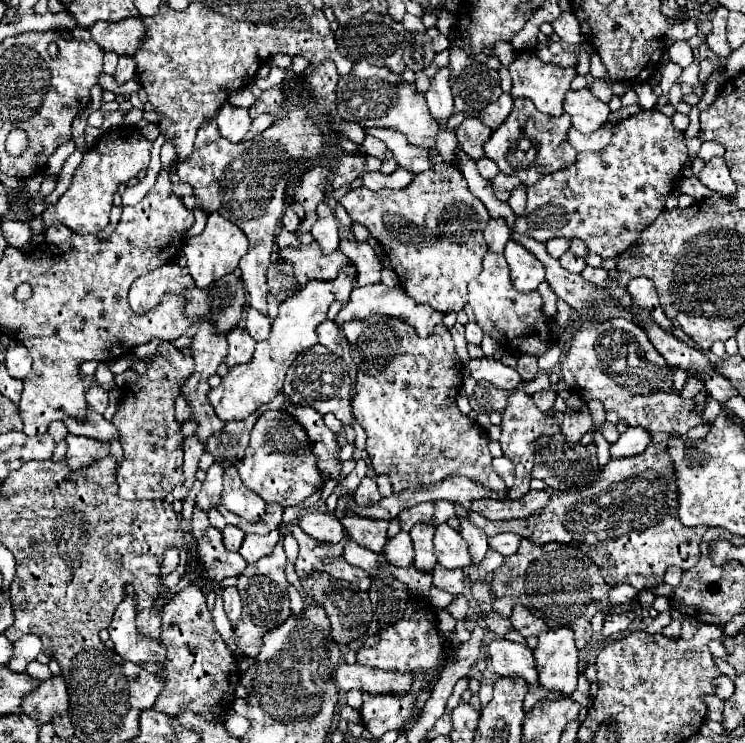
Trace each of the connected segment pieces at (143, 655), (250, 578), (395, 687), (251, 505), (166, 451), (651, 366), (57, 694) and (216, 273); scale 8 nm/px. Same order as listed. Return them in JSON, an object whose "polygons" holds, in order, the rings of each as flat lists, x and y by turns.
{"polygons":[[[132,587,126,589,124,601,116,607,112,623,108,627,110,639,114,641,116,653,132,663,162,663,166,659,166,649,152,639,138,633,136,627,136,593]],[[276,545,274,553,256,561,244,575,238,577,238,591,242,595,242,617,236,625,236,643,240,647,240,653,244,657,258,657,262,647,262,635,272,631,274,627,282,625,286,617,290,615,290,601,288,601,288,581,284,575,286,565,286,553,282,545]],[[342,663,336,669,336,685,340,691,360,689,366,693,394,693,394,695,408,695,412,689,412,673,400,671,384,671,376,667,364,665,346,665]],[[228,467,224,471,224,493,220,501,228,511,248,519,248,521,258,521,264,517,264,507,266,503,262,501,260,495,254,491,246,489,238,477,236,467]],[[152,339,146,345,138,345,134,355,144,357,148,365,148,373,122,388,123,396,112,419,114,427,118,427,120,443,124,449,124,457,116,471,118,477,118,495,122,499,166,499,176,485,184,483,182,475,182,425,176,421,174,401,180,393,182,379,190,377,194,371,194,359,184,355,170,343,162,339]],[[616,317,608,321,584,321,578,331,568,341,566,357,560,361,562,379,566,385,578,393,584,401,586,397,598,397,604,403,606,411,616,411,622,421,626,421,630,427,644,427,652,435,666,431,666,433,686,433,688,429,700,425,700,413,690,413,694,407,694,401,684,399,680,393,672,391,672,369,670,365,646,343,646,333,634,325,630,319]],[[54,675,50,681,42,681,40,687,24,699,22,711,36,717,40,725,50,723,54,715,66,715,68,693,62,675]],[[210,213,206,229,196,237,186,239,186,243,184,243,188,271,190,271,196,287,202,287,202,289,208,287,210,283,214,283,216,279,220,279,222,275,232,273,238,267,242,255,246,255,246,251,248,251,248,239,246,239,244,231,238,229,228,219,224,219,220,213]]]}

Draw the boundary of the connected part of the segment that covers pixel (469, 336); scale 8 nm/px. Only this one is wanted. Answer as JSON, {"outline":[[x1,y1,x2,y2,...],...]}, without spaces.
{"outline":[[468,323,466,325,466,341,480,345,482,343,482,329,476,323]]}

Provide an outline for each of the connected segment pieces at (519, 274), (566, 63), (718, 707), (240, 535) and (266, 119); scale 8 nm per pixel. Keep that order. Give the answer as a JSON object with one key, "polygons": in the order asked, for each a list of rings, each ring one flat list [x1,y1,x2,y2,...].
{"polygons":[[[512,239,504,249,504,257,510,267,510,281,514,289,520,293,536,291,538,285,544,281,542,263,538,263,538,259,530,255,530,251,526,251,524,247,518,247,518,243]],[[562,51,560,55,554,57,554,63,560,67,576,67,578,65,578,57,574,51]],[[710,695,710,697,706,697,706,707,708,707,708,713,706,713,706,717,708,719,712,719,712,721,722,721,722,701,716,697,716,695]],[[226,525,226,529,222,531,222,535,224,535,224,545,226,545,226,549,228,549,228,551,238,551,246,533,244,533,242,529,238,529,238,527]],[[260,115,260,117,252,123,252,127,250,127,250,131,246,133,246,139,244,139,244,141,254,139,254,137,256,137,256,135,260,135,264,129,268,129,272,123,274,123,274,121,272,121,272,117,270,117,270,115]]]}

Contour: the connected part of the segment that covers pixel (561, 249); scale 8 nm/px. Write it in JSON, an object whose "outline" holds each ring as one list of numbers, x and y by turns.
{"outline":[[550,239,550,241,546,243,546,249,548,249,548,253,550,253,554,259,562,257,562,255,568,251,568,247,570,247,570,239]]}

